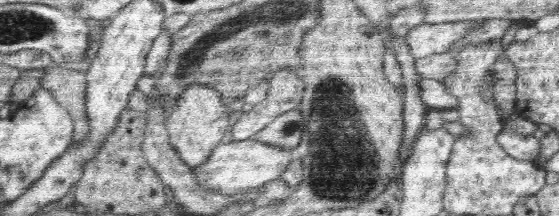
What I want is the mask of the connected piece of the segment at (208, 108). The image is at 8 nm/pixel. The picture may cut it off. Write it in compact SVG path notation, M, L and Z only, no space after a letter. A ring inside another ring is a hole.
M196 82L184 88L184 92L180 94L180 100L176 102L171 113L166 122L170 144L175 148L178 156L191 169L194 169L202 166L210 158L212 150L222 142L230 126L229 118L233 111L229 106L224 106L220 91Z

